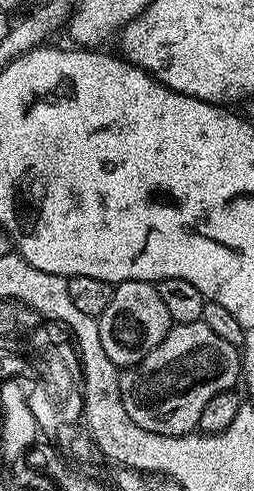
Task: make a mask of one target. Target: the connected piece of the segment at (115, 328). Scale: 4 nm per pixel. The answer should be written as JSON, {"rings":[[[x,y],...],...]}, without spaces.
{"rings":[[[153,281],[117,282],[113,286],[108,307],[104,307],[104,311],[96,320],[100,331],[100,347],[104,347],[106,361],[119,367],[137,365],[170,334],[172,328],[168,307],[164,307],[164,302],[160,299],[160,291]]]}

